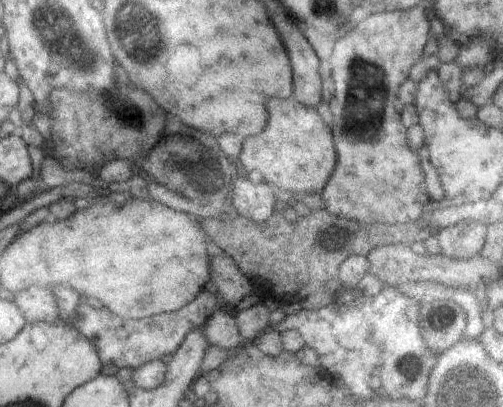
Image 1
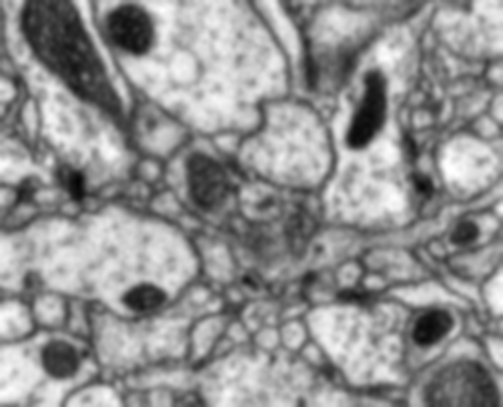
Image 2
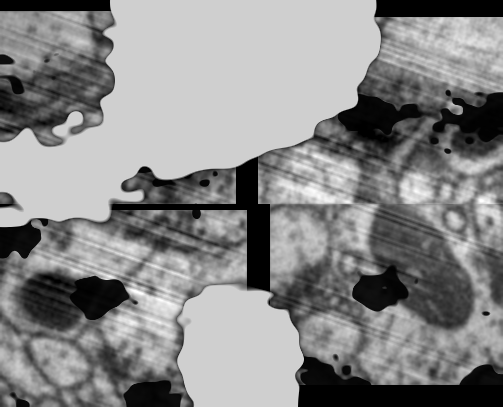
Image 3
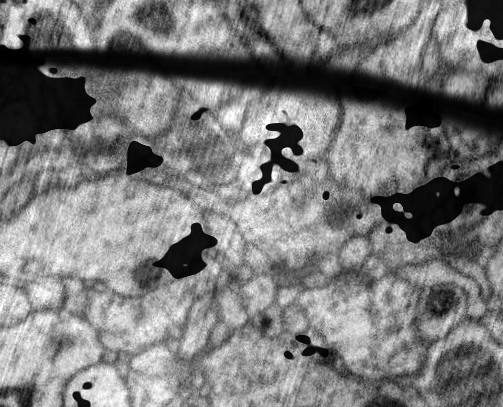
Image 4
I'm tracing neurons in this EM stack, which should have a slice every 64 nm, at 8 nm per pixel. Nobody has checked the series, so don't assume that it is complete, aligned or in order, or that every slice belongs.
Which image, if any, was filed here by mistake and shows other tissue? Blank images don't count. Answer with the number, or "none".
3

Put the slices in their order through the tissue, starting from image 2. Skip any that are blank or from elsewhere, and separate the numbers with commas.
2, 4, 1

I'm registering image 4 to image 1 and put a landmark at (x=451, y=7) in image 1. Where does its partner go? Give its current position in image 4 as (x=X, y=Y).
(x=449, y=20)

